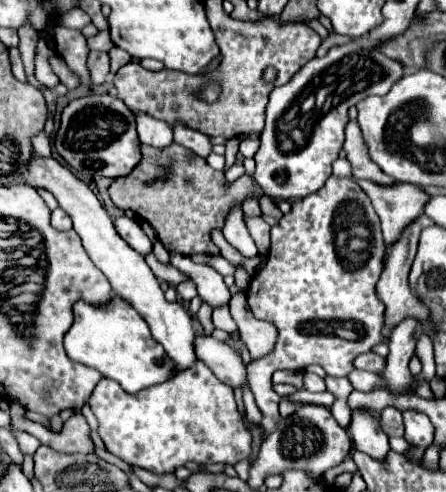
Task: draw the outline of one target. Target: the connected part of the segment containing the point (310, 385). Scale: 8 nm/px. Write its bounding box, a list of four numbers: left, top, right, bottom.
[304,373,324,391]

